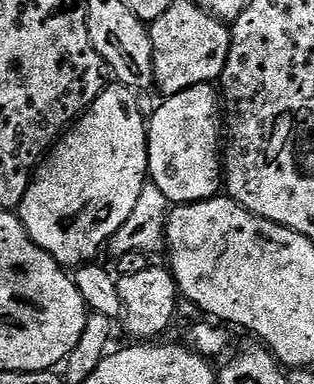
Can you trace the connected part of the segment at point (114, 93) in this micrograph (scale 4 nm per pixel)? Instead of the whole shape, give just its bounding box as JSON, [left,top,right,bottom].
[19,85,149,268]

